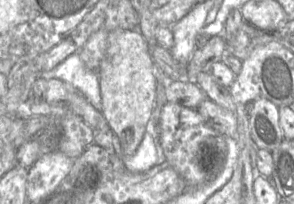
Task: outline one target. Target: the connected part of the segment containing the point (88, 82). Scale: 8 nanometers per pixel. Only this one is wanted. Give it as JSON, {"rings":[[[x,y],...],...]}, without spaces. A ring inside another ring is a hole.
{"rings":[[[78,53],[69,55],[50,71],[50,76],[70,83],[77,88],[88,102],[101,110],[101,92],[98,71],[88,69]]]}

